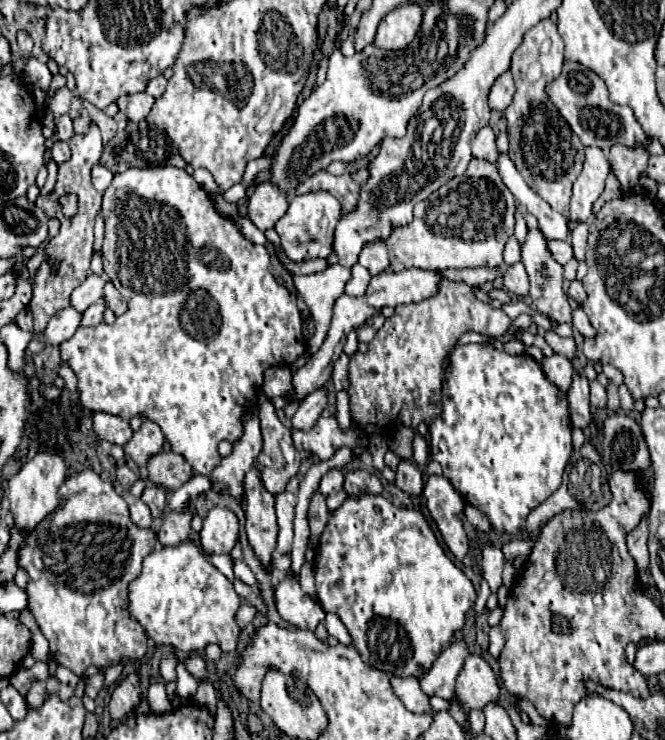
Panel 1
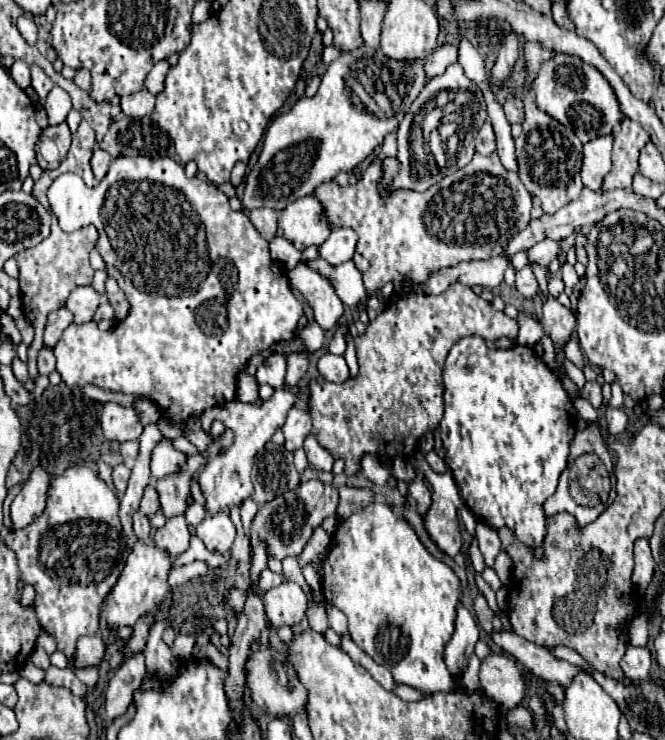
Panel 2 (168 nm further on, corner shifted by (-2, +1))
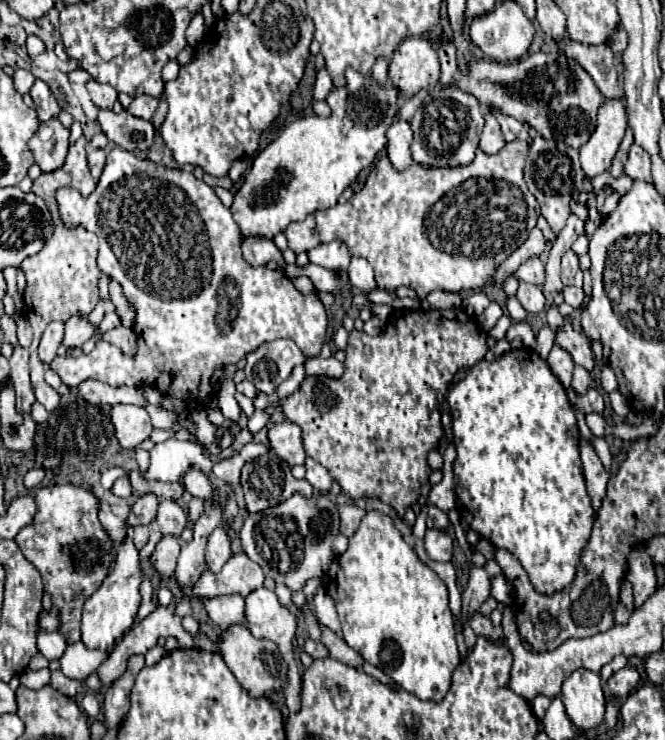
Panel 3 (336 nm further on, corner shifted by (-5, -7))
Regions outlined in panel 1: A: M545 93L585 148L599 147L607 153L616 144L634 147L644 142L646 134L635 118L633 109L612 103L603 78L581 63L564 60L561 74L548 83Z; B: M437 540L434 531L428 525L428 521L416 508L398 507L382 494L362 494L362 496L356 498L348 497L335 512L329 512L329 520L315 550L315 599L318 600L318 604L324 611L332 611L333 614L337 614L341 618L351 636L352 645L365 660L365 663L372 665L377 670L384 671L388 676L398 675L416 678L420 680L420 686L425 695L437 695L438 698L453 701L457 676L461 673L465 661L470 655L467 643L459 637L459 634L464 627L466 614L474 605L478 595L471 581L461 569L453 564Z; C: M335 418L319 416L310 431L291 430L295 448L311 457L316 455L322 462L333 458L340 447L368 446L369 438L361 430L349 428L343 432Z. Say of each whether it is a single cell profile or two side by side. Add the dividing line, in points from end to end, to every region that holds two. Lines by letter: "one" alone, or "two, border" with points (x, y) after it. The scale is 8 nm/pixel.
A: one
B: two, border (458, 637), (435, 658), (420, 680)
C: one

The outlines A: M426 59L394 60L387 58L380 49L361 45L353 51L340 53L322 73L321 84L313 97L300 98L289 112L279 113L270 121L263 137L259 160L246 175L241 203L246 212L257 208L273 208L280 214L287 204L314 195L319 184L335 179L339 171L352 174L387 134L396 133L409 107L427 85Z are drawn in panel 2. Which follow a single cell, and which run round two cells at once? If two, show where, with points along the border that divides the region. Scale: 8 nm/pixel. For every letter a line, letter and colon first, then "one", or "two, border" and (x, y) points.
A: one

